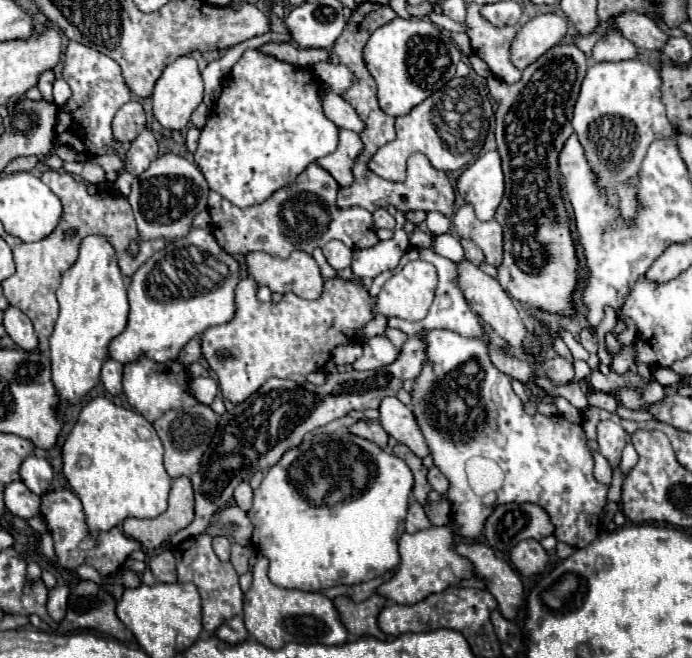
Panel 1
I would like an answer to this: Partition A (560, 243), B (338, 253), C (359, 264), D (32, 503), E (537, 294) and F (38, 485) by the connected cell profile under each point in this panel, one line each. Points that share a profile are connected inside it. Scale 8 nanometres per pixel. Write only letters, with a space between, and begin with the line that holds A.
A E
B
C
D
F

